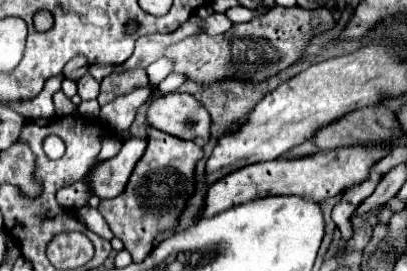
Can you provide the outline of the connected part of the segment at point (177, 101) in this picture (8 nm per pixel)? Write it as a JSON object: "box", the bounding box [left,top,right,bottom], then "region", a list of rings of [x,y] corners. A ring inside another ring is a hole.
{"box":[147,94,211,146],"region":[[[155,94],[147,120],[153,128],[205,146],[211,138],[211,116],[191,94]]]}

